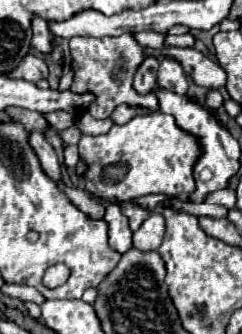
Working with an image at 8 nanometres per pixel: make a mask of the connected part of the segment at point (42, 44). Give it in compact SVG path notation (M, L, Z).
M33 16L31 28L33 28L31 46L37 48L39 52L51 52L51 34L49 34L49 28L45 26L45 20L39 16Z

